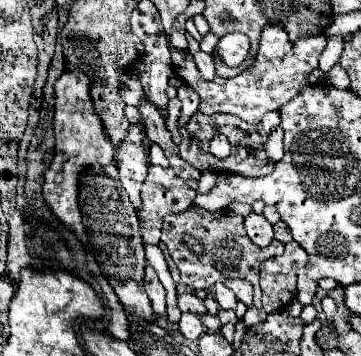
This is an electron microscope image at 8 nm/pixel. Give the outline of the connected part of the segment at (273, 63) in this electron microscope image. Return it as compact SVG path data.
M265 26L261 32L261 38L259 38L259 50L257 50L253 66L243 70L235 78L229 78L229 80L215 78L211 82L207 82L207 80L203 80L203 76L199 76L199 70L195 68L189 52L171 48L171 56L173 56L175 76L181 78L189 88L193 88L199 94L199 98L201 98L199 112L203 112L203 114L217 114L217 112L235 114L249 124L257 124L257 122L261 122L261 116L265 112L279 110L283 104L287 104L291 98L295 98L301 92L301 88L305 88L309 84L307 76L313 68L317 68L319 56L325 46L327 46L325 34L307 36L307 38L301 38L299 42L291 44L287 40L287 32L283 30L283 26Z

